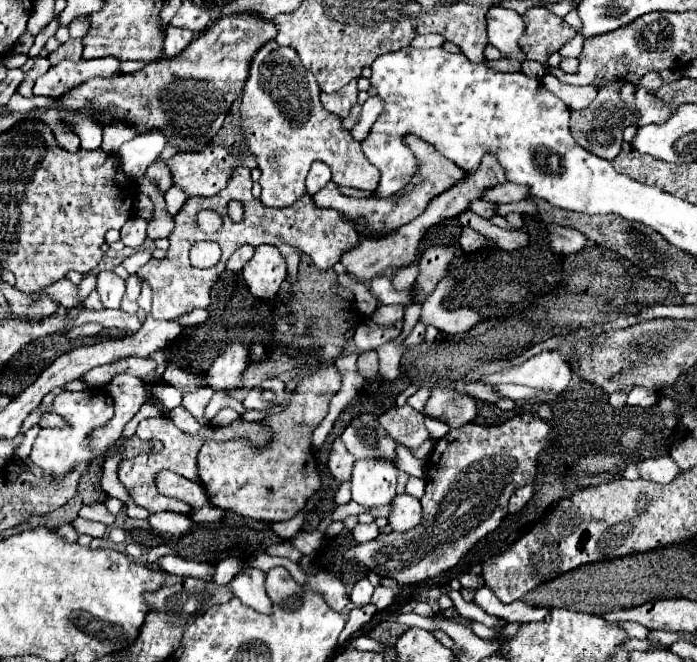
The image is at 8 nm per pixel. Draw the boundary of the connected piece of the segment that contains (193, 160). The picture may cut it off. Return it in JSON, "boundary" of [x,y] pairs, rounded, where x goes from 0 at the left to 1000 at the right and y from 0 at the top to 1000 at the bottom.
{"boundary":[[[298,219],[287,231],[253,231],[238,243],[247,276],[255,279],[270,298],[307,298],[313,289],[319,289],[336,258],[336,252],[344,246],[344,237],[333,231],[333,225],[321,219]]]}

